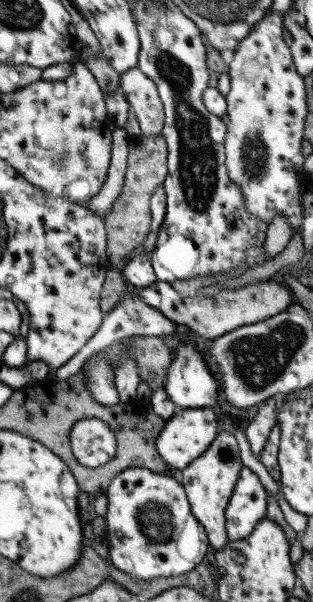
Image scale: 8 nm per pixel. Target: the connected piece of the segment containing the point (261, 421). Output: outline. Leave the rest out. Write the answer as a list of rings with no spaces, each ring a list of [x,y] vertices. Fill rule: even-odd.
[[[277,396],[270,397],[257,407],[257,414],[245,430],[250,450],[258,460],[261,459],[260,454],[267,444],[267,438],[269,438],[272,428],[277,424],[277,398]]]

